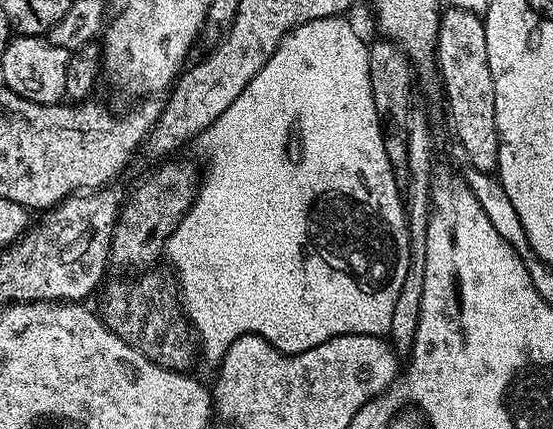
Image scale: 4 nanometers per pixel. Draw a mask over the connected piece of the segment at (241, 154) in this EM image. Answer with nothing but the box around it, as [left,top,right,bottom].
[165,16,410,364]

